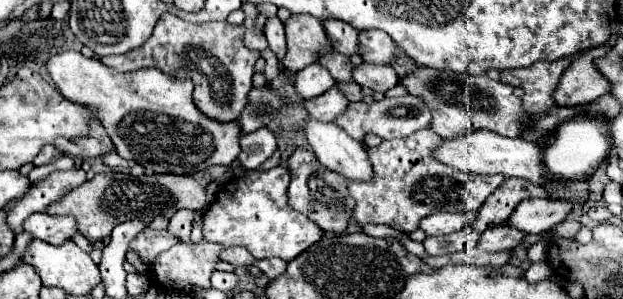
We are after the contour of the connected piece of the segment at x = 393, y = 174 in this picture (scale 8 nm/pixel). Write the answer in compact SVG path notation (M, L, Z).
M425 128L404 139L382 141L378 147L370 149L368 153L374 165L374 181L348 181L348 191L356 199L354 219L360 223L386 223L398 231L412 233L418 229L420 217L426 217L428 213L478 211L486 197L500 187L504 175L472 175L432 159L430 154L442 141L432 129Z

